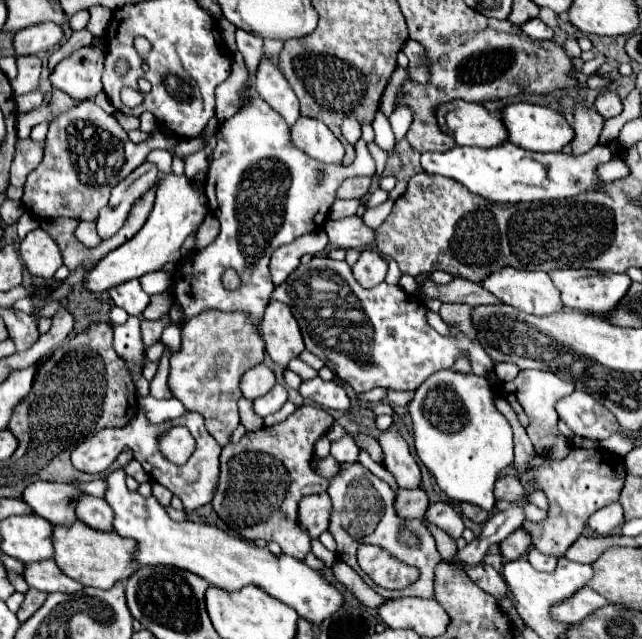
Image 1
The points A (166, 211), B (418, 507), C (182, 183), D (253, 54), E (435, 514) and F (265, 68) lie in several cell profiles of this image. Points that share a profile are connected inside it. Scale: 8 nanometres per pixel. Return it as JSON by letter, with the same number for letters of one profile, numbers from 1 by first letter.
{"A":1,"B":2,"C":1,"D":3,"E":4,"F":5}

